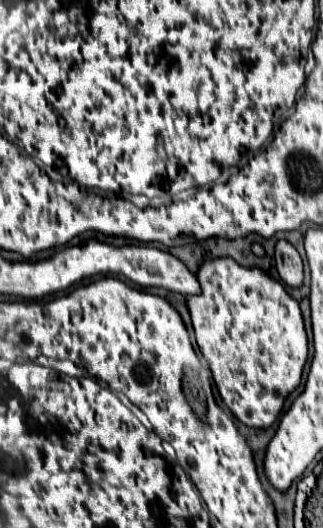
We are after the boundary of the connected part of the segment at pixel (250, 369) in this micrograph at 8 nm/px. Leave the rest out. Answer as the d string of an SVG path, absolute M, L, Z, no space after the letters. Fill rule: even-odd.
M231 258L209 260L199 268L199 296L187 296L187 308L191 312L197 344L213 372L217 390L225 406L251 428L269 428L285 398L299 386L301 372L307 362L307 332L299 304L287 294L287 290L259 268L243 268Z

